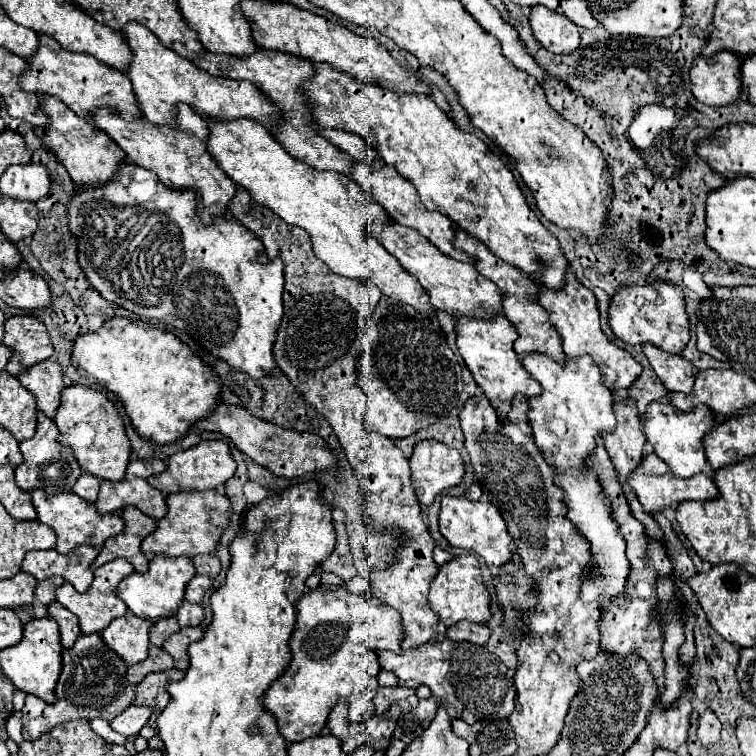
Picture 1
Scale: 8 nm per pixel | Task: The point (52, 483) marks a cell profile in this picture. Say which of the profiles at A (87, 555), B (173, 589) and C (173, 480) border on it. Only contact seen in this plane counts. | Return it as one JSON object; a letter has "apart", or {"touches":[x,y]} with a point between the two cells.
{"A":"apart","B":"apart","C":"apart"}

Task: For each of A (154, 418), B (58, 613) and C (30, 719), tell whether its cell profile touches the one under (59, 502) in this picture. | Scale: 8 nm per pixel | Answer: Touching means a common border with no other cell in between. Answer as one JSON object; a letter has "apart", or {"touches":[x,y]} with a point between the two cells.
{"A":"apart","B":"apart","C":"apart"}

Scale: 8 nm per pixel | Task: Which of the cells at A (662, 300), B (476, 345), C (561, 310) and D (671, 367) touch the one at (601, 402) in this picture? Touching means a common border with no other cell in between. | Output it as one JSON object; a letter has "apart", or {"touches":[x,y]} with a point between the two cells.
{"A":"apart","B":{"touches":[532,379]},"C":{"touches":[595,366]},"D":"apart"}

